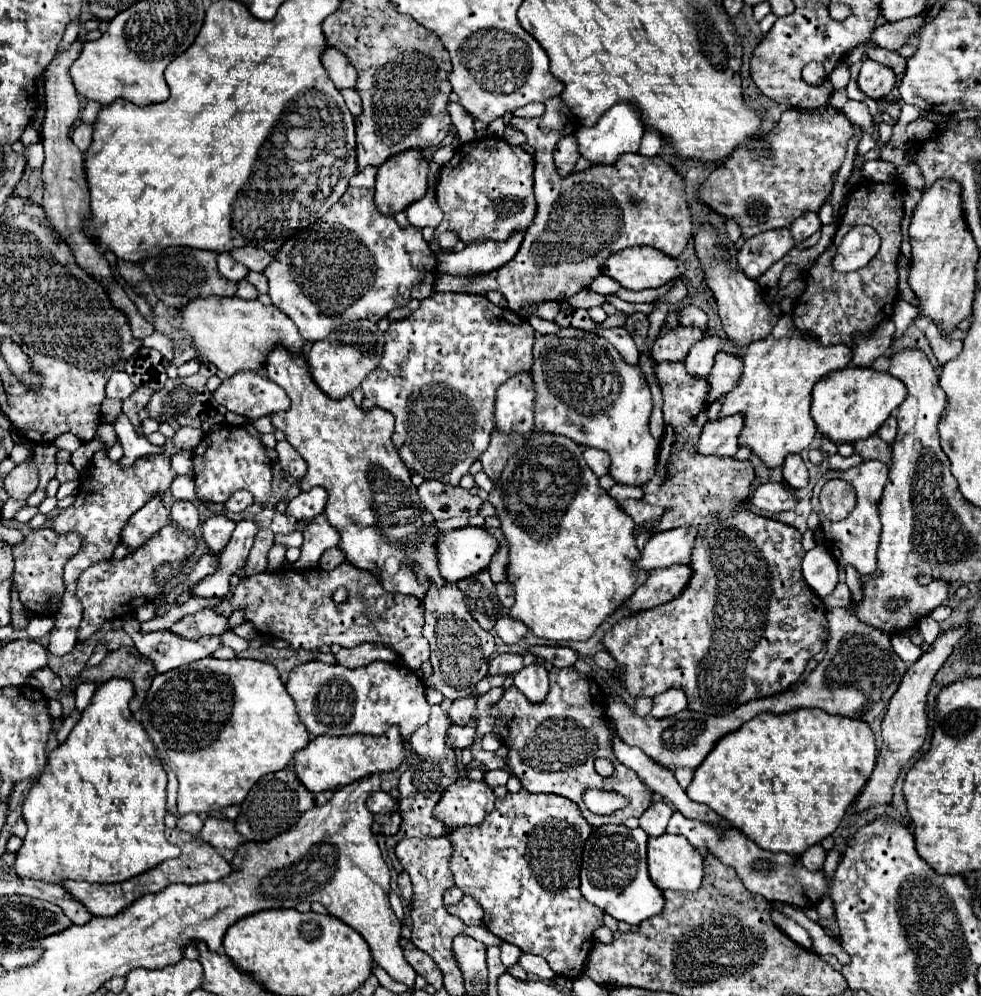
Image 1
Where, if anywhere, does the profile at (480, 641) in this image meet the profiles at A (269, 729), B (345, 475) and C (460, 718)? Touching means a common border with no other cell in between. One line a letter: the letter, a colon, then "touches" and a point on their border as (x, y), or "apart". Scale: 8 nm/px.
A: apart
B: touches (427, 589)
C: touches (462, 697)

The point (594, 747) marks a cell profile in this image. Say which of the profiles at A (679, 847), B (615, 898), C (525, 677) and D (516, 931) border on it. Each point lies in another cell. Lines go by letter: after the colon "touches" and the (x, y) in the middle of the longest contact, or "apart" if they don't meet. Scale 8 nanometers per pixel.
A: apart
B: touches (606, 824)
C: touches (528, 699)
D: touches (564, 797)

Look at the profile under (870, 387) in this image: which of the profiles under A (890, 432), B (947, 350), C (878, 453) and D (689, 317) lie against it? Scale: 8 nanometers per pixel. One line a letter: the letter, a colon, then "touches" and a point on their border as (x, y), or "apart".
A: touches (884, 422)
B: apart
C: touches (864, 438)
D: apart

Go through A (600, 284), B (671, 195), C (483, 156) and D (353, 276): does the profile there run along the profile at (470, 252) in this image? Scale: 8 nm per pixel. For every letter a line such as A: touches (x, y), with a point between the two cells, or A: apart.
A: apart
B: touches (487, 271)
C: touches (495, 239)
D: touches (437, 263)

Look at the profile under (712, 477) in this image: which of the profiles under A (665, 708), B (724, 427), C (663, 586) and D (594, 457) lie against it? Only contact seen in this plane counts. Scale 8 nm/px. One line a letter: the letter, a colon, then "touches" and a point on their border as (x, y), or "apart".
A: touches (678, 687)
B: touches (707, 455)
C: touches (671, 599)
D: apart

